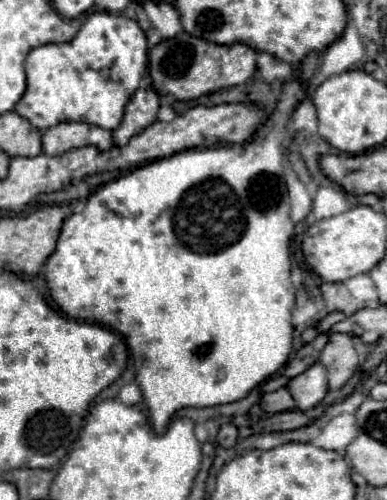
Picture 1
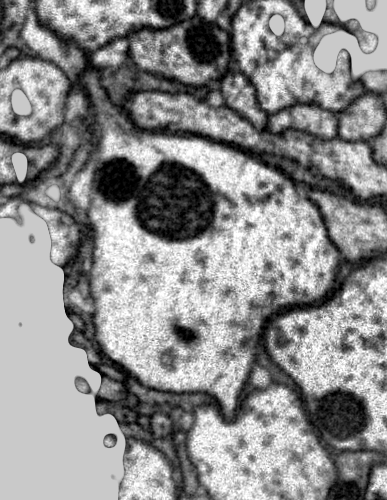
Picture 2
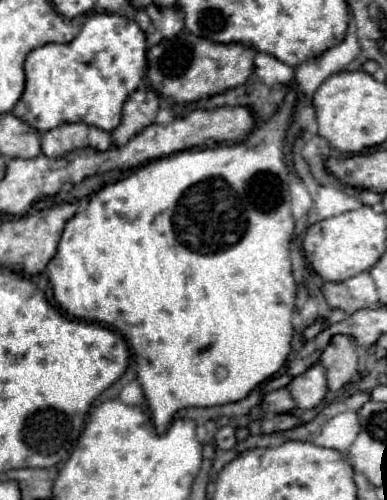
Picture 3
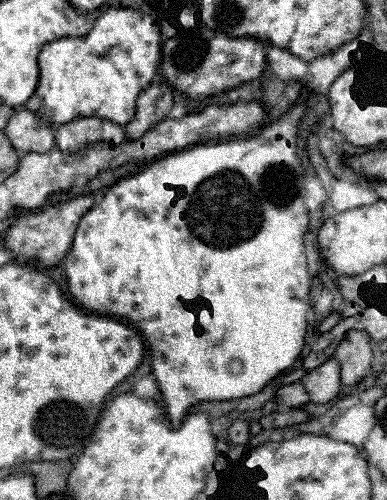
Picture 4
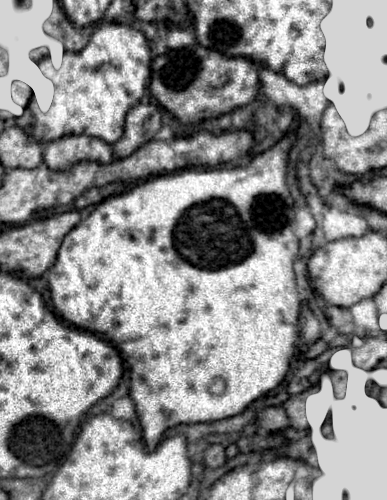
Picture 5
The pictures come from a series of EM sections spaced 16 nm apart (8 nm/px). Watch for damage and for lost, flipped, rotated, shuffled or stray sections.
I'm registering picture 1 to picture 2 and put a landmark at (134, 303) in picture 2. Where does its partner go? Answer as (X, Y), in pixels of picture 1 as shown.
(251, 316)

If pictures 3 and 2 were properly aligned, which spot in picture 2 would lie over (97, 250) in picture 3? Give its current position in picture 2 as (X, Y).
(289, 234)

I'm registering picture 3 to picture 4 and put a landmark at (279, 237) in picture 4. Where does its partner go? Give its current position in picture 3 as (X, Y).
(265, 243)

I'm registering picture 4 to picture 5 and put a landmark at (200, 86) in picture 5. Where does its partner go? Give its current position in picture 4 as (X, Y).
(209, 66)

